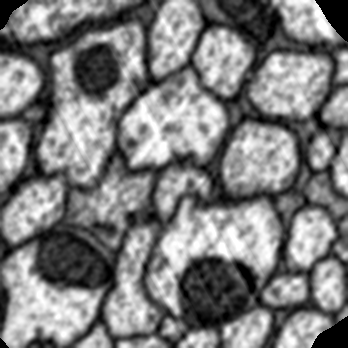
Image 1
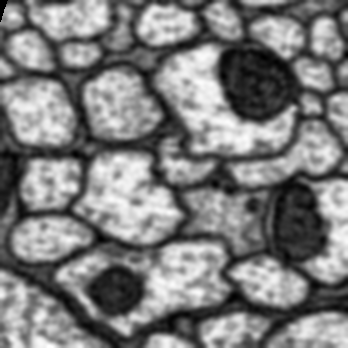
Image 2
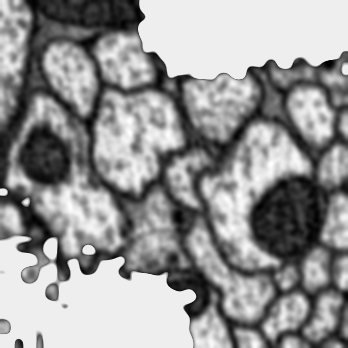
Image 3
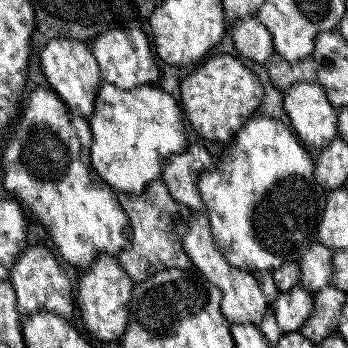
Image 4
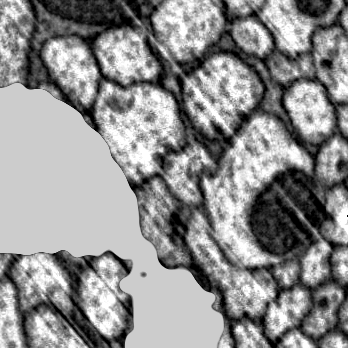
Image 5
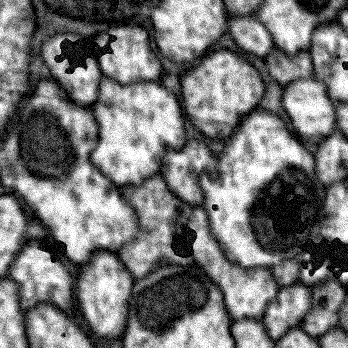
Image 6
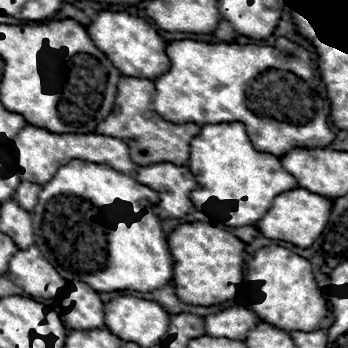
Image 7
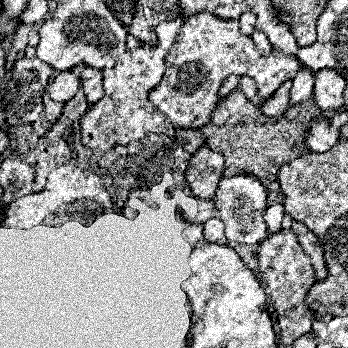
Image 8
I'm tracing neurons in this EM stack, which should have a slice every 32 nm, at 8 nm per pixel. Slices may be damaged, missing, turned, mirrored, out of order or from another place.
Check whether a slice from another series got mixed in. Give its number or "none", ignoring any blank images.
8

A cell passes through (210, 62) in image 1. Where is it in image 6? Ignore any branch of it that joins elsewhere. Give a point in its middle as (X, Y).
(125, 55)

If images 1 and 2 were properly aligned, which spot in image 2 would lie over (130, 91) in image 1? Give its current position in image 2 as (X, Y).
(121, 252)

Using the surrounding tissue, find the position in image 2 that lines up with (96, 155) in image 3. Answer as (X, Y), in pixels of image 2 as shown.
(130, 241)

